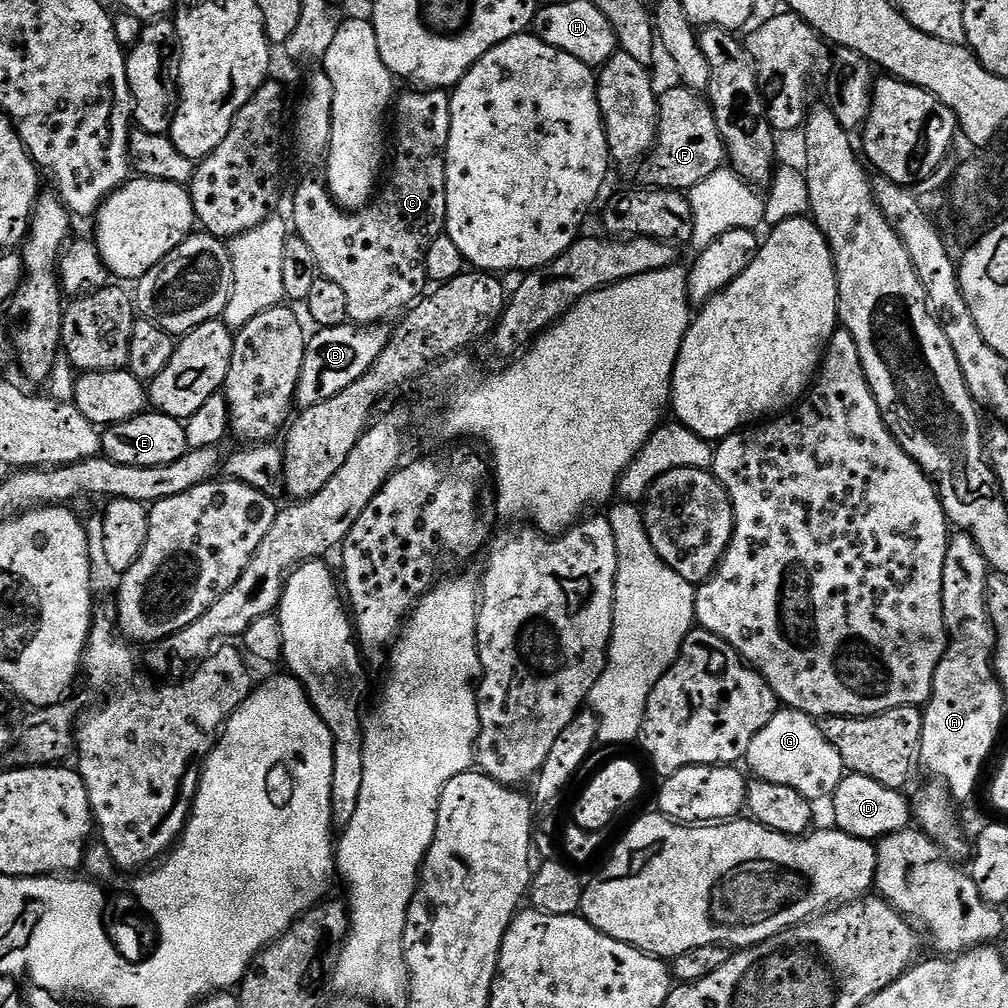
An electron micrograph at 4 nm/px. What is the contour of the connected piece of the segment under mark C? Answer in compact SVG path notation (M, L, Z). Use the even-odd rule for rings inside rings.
M408 90L404 97L397 99L394 104L394 116L396 112L396 161L392 164L392 177L388 180L388 185L369 203L359 210L345 210L332 199L331 192L328 191L328 185L323 179L304 180L296 188L296 193L292 196L292 220L291 227L295 235L310 246L314 258L318 258L321 277L330 282L334 282L346 293L346 310L348 319L351 323L361 326L369 324L383 324L391 321L391 316L399 317L401 313L412 307L417 300L425 295L430 281L426 274L426 250L430 250L430 242L438 238L446 228L446 154L448 153L448 139L450 138L450 102L451 95L444 90Z

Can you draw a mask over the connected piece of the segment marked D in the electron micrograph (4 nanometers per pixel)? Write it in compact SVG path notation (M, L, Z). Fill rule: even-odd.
M857 772L845 775L843 782L830 797L832 816L835 827L839 831L850 834L854 838L879 841L909 827L914 812L910 807L910 800L904 797L903 791L882 786L882 782L874 782L874 778L866 778Z

